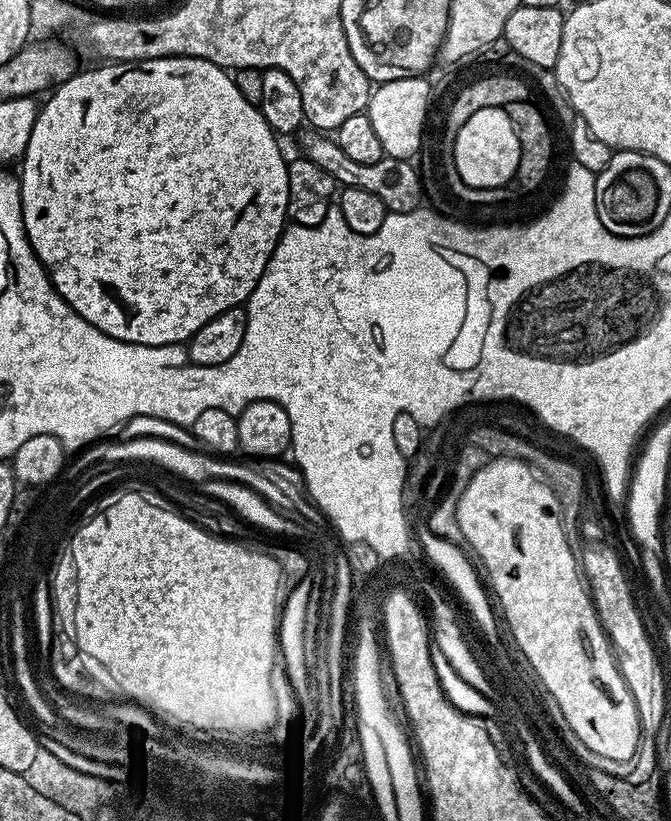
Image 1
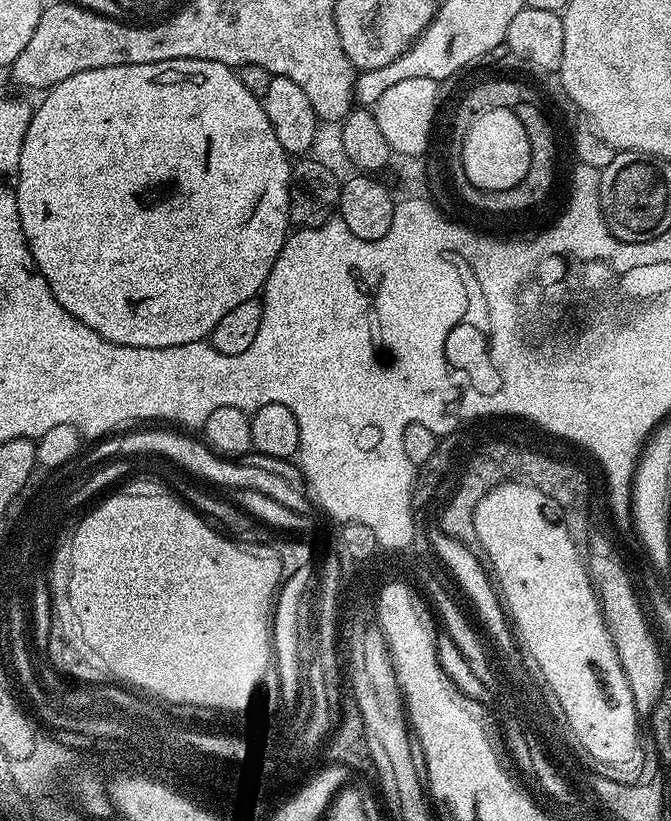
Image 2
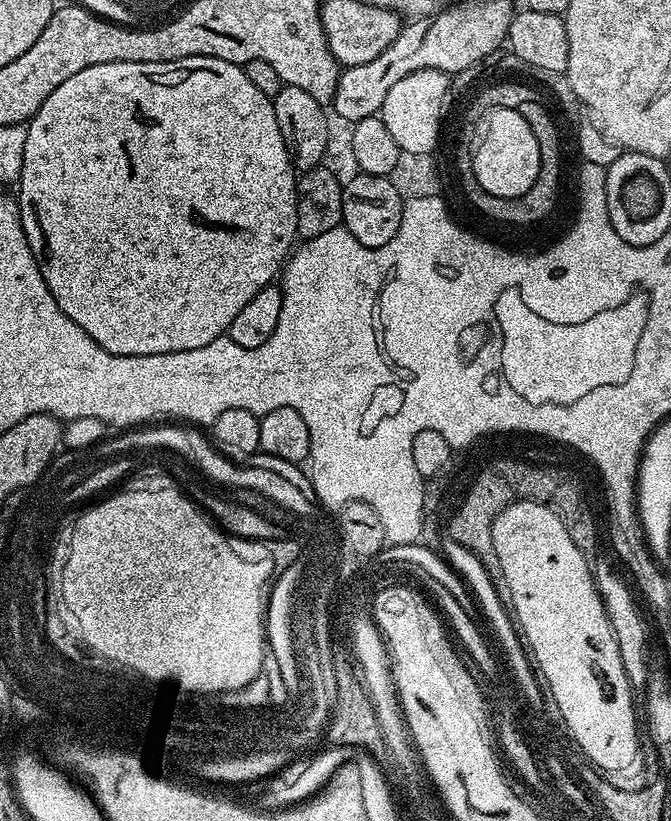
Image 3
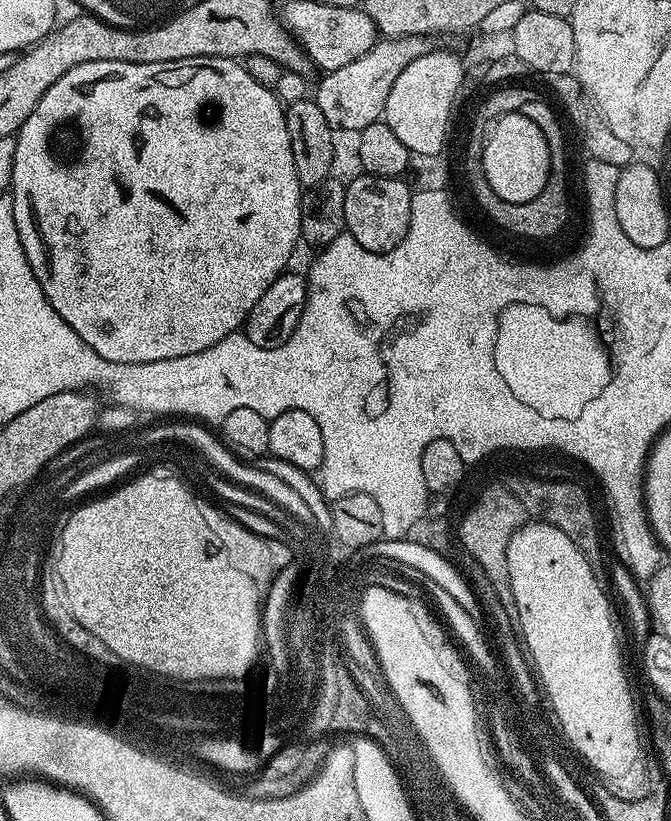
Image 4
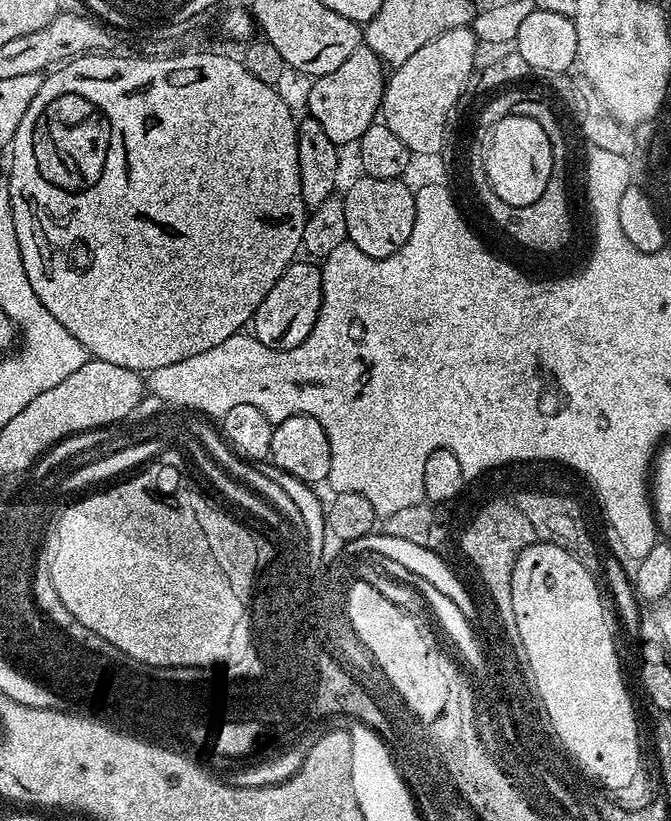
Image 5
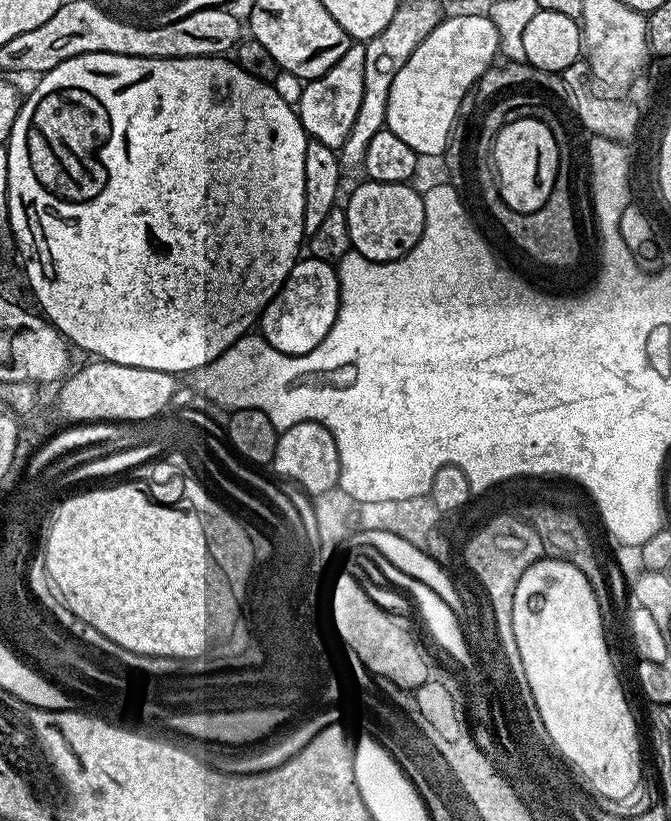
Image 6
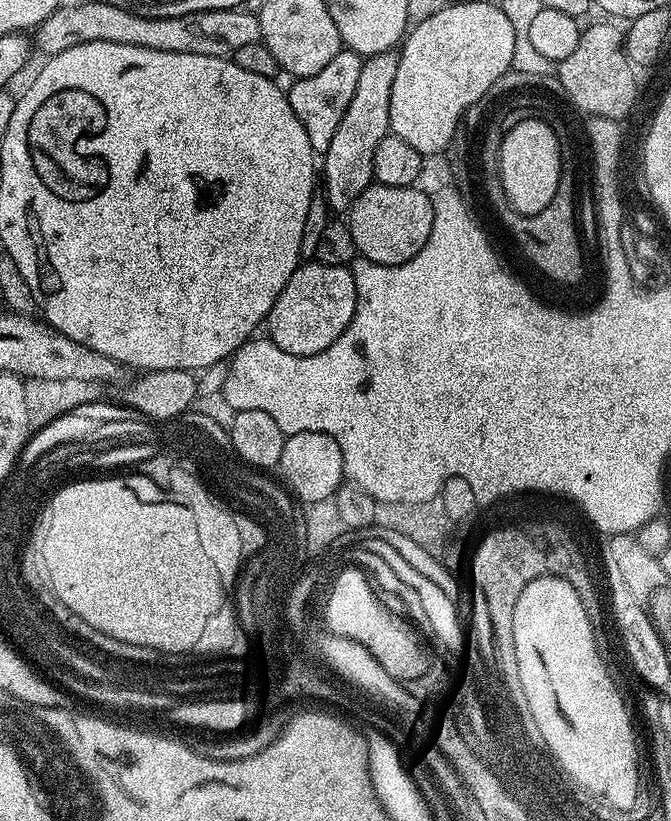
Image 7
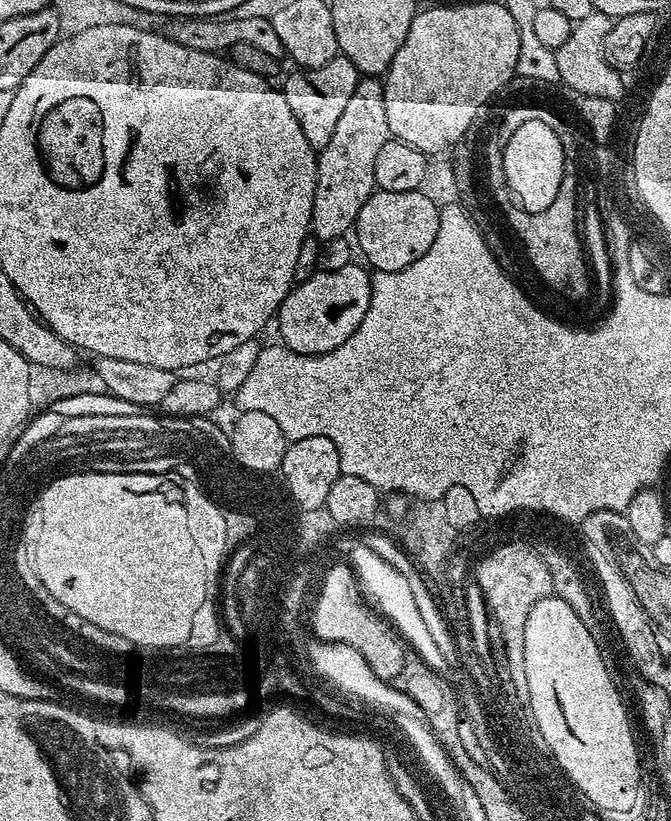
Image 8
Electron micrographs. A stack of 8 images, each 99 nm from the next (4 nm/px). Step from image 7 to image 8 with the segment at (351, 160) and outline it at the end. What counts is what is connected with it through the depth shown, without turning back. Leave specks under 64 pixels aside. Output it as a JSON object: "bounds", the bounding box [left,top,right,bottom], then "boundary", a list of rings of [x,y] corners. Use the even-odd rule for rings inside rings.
{"bounds":[310,76,389,242],"boundary":[[[364,76],[358,86],[354,86],[354,94],[350,94],[350,103],[346,105],[330,142],[319,149],[316,158],[316,189],[310,229],[315,239],[321,242],[338,240],[353,231],[358,210],[362,210],[366,198],[377,191],[374,162],[389,139],[383,83],[375,76]]]}

